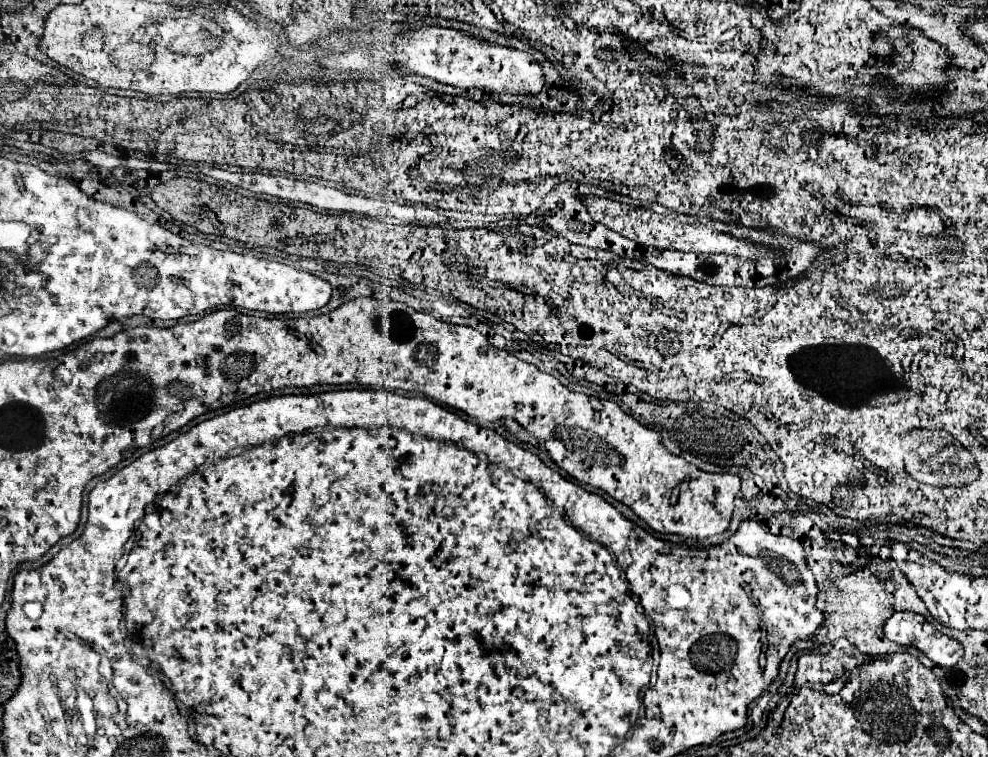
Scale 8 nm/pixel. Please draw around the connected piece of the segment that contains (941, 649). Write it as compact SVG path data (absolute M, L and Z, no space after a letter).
M901 611L895 613L883 627L885 637L901 643L901 645L915 645L923 651L931 661L941 667L953 667L963 657L963 645L957 639L943 635L937 631L923 615Z

